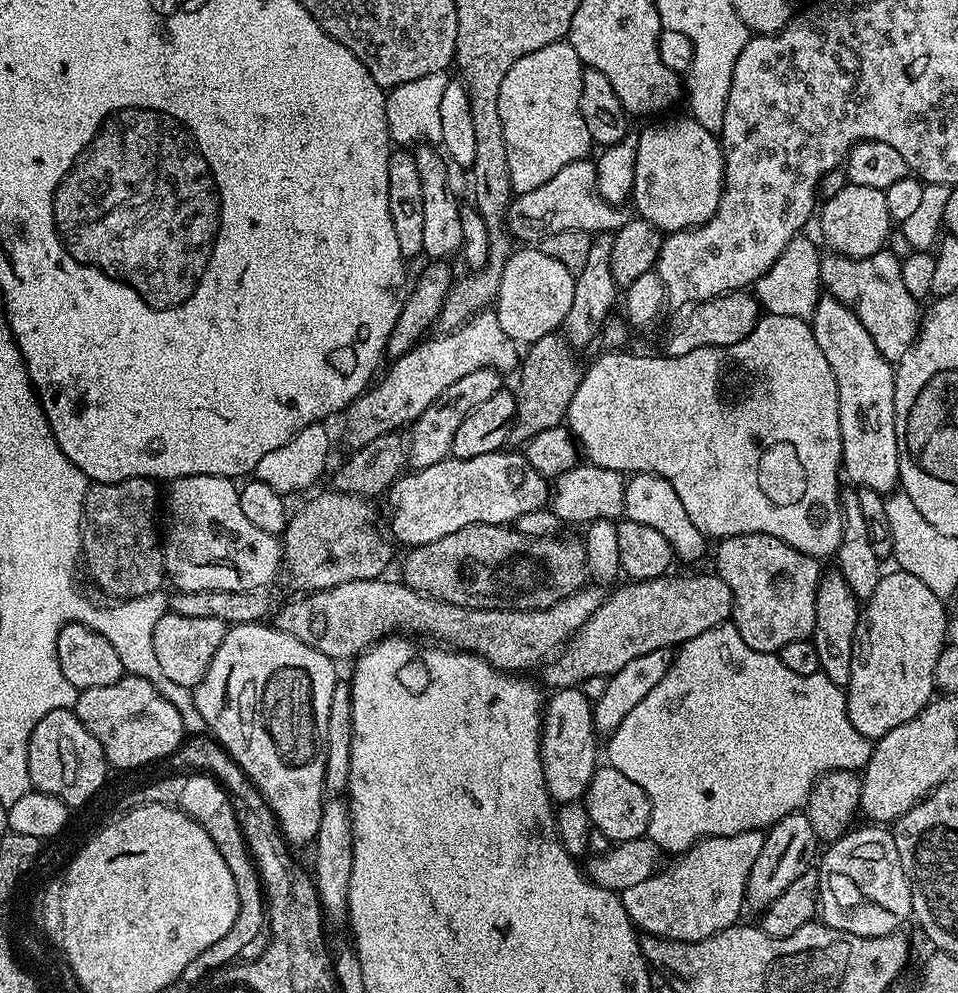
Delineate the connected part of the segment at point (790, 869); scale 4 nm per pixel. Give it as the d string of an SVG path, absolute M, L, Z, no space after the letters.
M803 811L791 812L786 814L777 824L764 832L764 841L762 842L762 851L758 853L758 859L754 861L753 868L750 869L750 878L746 882L746 894L744 899L747 907L763 910L794 882L802 874L810 871L808 864L817 859L818 841L814 834L814 826L810 826L810 818Z

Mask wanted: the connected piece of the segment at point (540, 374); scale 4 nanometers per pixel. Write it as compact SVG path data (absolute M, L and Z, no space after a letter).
M551 332L538 338L533 344L527 345L522 359L518 364L520 385L514 388L516 398L516 420L512 424L511 439L527 442L534 438L534 434L542 434L542 430L561 427L565 423L568 407L574 398L574 390L578 390L582 375L582 364L576 361L577 353L563 335Z

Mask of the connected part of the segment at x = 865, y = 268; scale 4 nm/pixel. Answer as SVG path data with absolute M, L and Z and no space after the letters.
M881 250L857 260L850 256L842 256L838 252L829 251L820 257L820 283L827 295L833 296L838 302L845 304L858 318L858 322L862 322L862 326L866 326L866 334L870 334L870 338L874 338L874 346L878 346L880 353L888 360L898 362L912 349L920 334L922 304L921 301L914 299L910 290L906 290L906 285L902 282L901 257L888 251Z

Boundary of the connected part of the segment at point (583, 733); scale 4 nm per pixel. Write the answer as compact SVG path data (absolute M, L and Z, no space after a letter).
M561 688L547 697L540 721L540 757L542 758L542 774L546 778L548 792L557 805L575 804L583 797L590 786L590 778L594 778L598 767L596 761L596 739L598 733L592 721L594 704L586 698L579 688Z

